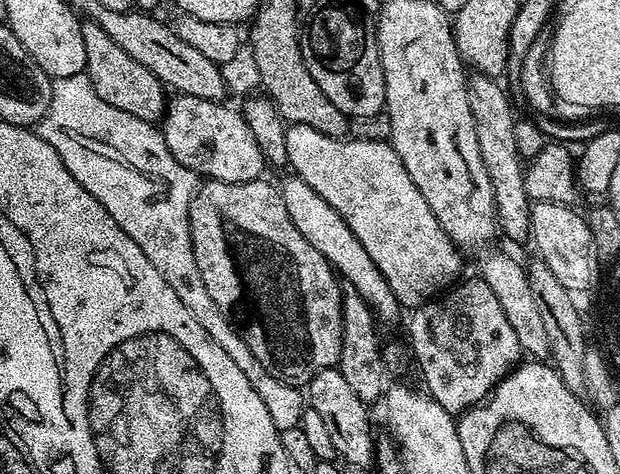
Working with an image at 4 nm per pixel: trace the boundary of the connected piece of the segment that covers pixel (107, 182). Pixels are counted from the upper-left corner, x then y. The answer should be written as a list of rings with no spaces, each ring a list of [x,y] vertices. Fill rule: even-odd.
[[[87,72],[53,80],[50,107],[38,123],[38,132],[42,139],[46,139],[46,143],[50,143],[50,147],[54,147],[54,151],[58,151],[62,163],[66,163],[66,171],[70,171],[70,175],[78,179],[80,186],[90,191],[90,195],[94,195],[94,199],[98,199],[98,203],[102,203],[102,207],[110,211],[110,219],[114,219],[114,223],[118,223],[118,227],[122,227],[122,231],[126,231],[126,235],[130,235],[130,239],[134,239],[134,243],[142,247],[142,255],[146,255],[146,259],[154,263],[154,271],[158,271],[158,275],[162,275],[162,279],[166,279],[166,283],[174,287],[174,295],[178,295],[178,299],[186,303],[190,315],[194,315],[194,319],[198,319],[202,327],[206,327],[206,335],[210,335],[210,339],[214,339],[214,343],[218,343],[218,347],[226,351],[226,355],[234,359],[234,363],[238,363],[242,375],[250,379],[250,387],[254,387],[262,403],[266,403],[266,412],[270,419],[274,419],[276,430],[300,427],[306,408],[305,394],[295,385],[287,385],[282,383],[282,379],[274,379],[274,375],[270,375],[270,371],[266,371],[266,367],[262,367],[262,363],[254,359],[250,347],[242,343],[236,328],[228,322],[226,315],[222,315],[222,311],[218,311],[218,303],[210,299],[210,291],[206,291],[206,283],[202,283],[198,263],[194,263],[194,247],[188,222],[192,196],[198,188],[198,174],[190,167],[178,163],[170,147],[166,147],[163,132],[151,121],[143,121],[126,111],[118,111],[118,107],[110,107],[110,103],[106,103],[106,99],[102,99],[98,91],[94,91]]]

